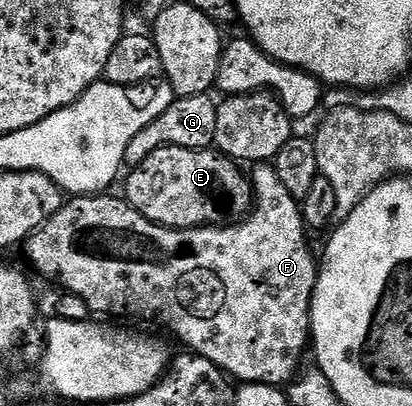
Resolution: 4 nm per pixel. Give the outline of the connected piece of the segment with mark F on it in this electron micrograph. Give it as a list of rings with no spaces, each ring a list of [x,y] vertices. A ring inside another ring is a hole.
[[[255,166],[252,171],[252,186],[256,196],[256,206],[245,219],[231,222],[229,225],[193,227],[192,229],[162,227],[158,223],[148,221],[148,217],[144,217],[137,209],[131,207],[125,198],[113,199],[113,194],[110,193],[80,195],[63,202],[61,209],[26,240],[24,250],[26,250],[27,257],[30,258],[31,265],[40,274],[55,279],[62,286],[63,292],[76,297],[84,297],[84,301],[88,301],[88,309],[95,316],[127,315],[130,319],[151,319],[152,322],[167,327],[186,346],[183,348],[212,361],[221,371],[225,371],[227,376],[242,383],[267,383],[269,387],[281,388],[283,385],[289,384],[299,374],[300,368],[303,366],[303,364],[301,365],[302,358],[308,355],[308,348],[312,343],[310,302],[314,296],[314,286],[318,280],[320,263],[316,255],[314,259],[313,253],[310,252],[310,243],[306,240],[308,228],[302,219],[302,208],[299,200],[294,199],[292,193],[288,193],[288,189],[284,187],[284,181],[280,181],[274,166]]]

